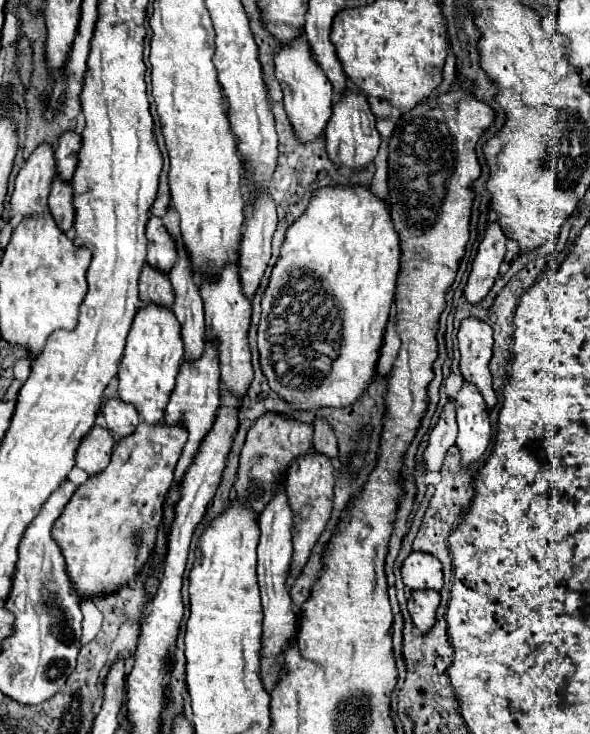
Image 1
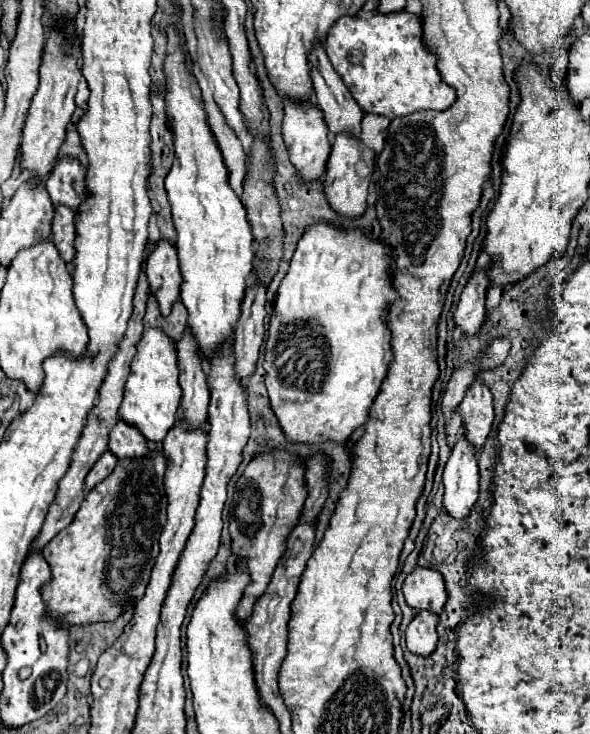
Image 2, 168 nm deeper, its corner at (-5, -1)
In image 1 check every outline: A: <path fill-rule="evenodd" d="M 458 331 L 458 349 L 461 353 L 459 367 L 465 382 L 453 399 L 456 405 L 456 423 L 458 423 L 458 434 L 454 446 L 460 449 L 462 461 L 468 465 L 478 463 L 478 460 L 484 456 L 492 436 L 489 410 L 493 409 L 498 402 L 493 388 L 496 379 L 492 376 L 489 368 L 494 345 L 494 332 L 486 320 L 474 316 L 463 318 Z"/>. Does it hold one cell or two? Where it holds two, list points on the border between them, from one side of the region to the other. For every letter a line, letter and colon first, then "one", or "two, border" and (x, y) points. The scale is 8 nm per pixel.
A: two, border (465, 381), (469, 381), (483, 397), (488, 410)

